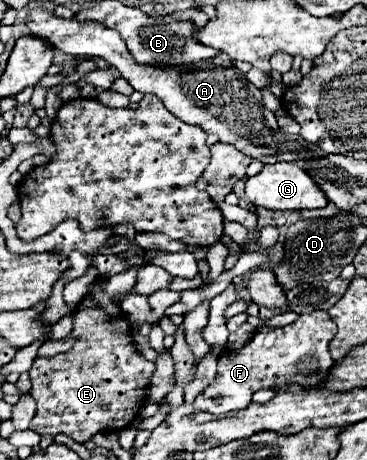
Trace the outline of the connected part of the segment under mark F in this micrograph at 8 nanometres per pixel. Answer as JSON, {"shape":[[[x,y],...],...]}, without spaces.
{"shape":[[[327,312],[301,314],[293,324],[281,328],[261,326],[247,346],[225,352],[219,358],[217,378],[195,398],[193,406],[213,416],[221,416],[231,410],[245,408],[251,402],[253,392],[261,388],[273,388],[285,382],[297,382],[305,388],[317,386],[335,364],[327,348],[333,332],[337,332],[337,326]]]}

